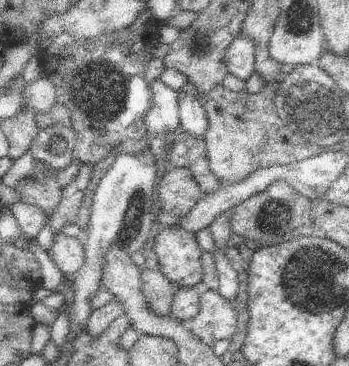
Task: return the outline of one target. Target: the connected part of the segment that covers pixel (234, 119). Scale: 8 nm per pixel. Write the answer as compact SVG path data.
M279 81L269 82L256 94L249 94L246 89L232 92L223 84L217 84L215 88L211 88L211 92L205 94L205 97L201 97L208 118L207 131L204 135L205 152L209 169L212 174L215 174L219 184L237 184L257 168L290 164L314 154L312 144L307 141L306 136L289 129L275 111L274 100L279 86Z

